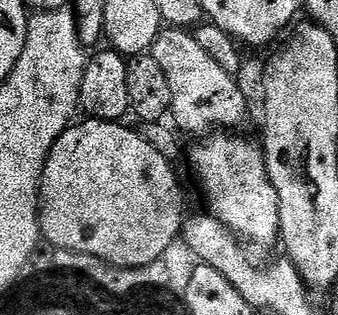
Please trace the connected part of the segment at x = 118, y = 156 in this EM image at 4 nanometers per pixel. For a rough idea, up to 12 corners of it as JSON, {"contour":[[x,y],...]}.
{"contour":[[73,123],[40,180],[53,249],[141,268],[186,219],[139,131]]}

